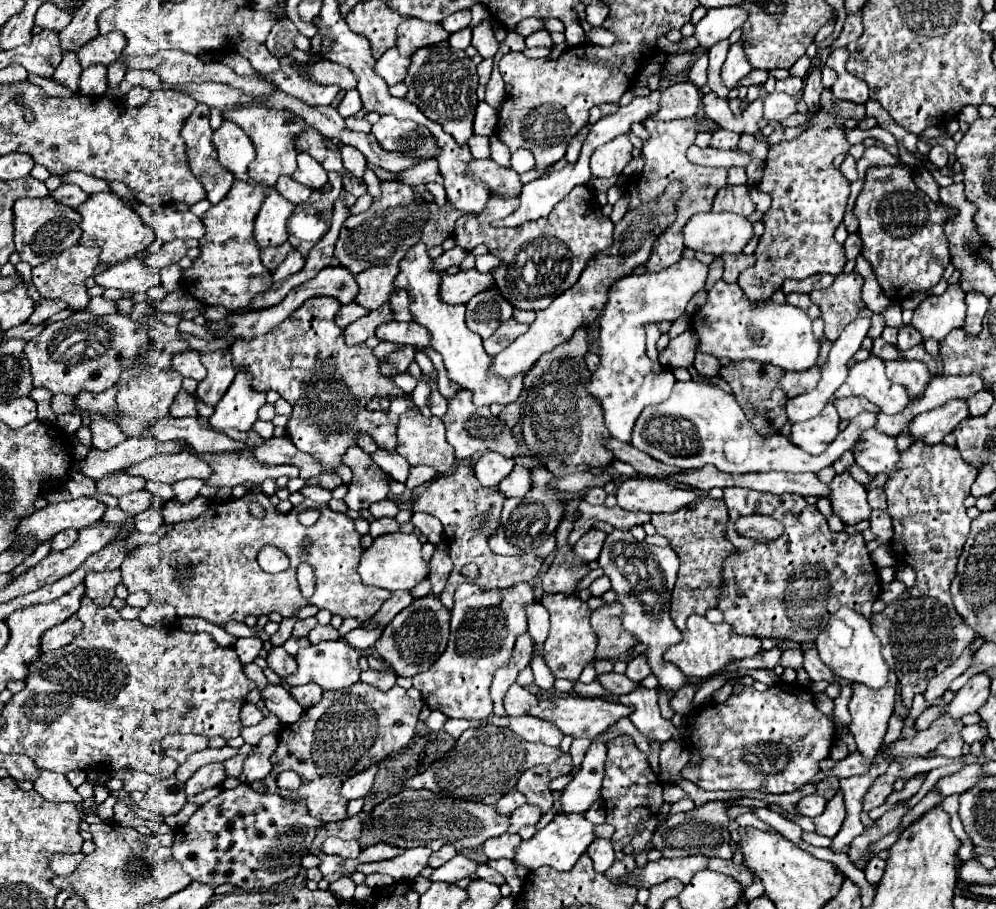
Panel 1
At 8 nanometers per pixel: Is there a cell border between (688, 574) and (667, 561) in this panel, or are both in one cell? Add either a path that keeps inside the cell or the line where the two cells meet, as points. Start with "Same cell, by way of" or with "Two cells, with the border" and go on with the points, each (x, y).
Two cells, with the border (671, 546), (678, 555), (679, 570), (671, 595), (670, 616), (674, 624), (682, 631)

